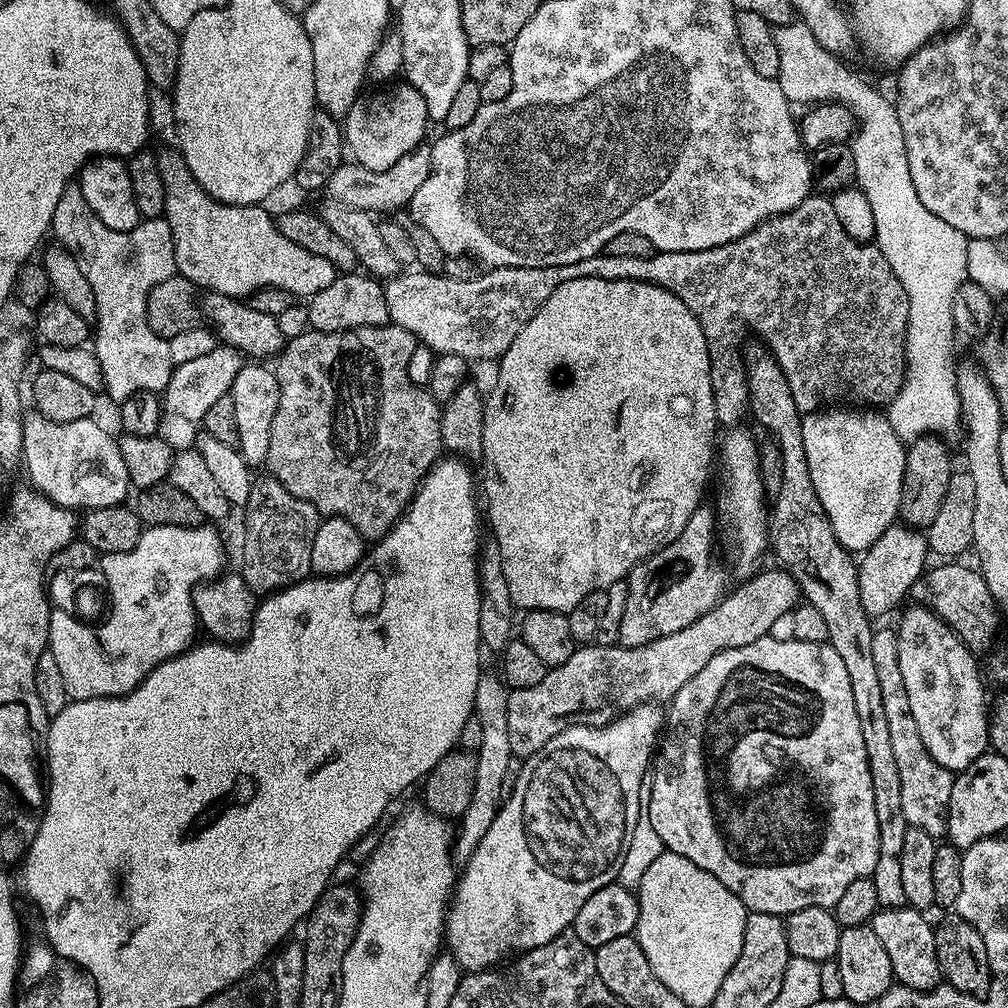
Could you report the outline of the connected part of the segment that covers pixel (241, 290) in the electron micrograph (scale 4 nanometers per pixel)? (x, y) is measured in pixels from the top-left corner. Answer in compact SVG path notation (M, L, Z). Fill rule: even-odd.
M175 147L168 148L157 155L158 171L162 173L162 186L166 186L166 206L163 219L170 226L170 234L174 238L174 258L176 270L190 282L194 282L206 292L217 292L237 298L247 298L263 288L281 288L290 290L298 298L317 296L338 275L337 268L326 258L318 258L318 254L310 254L310 250L302 250L290 238L285 238L274 219L260 204L224 204L215 200L190 174L190 166L182 158Z

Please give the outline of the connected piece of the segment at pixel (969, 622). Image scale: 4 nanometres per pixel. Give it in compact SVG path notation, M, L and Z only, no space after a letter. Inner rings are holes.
M940 562L937 568L929 567L918 582L914 582L910 596L917 605L930 609L938 618L946 621L973 653L981 654L991 646L992 635L996 632L996 600L979 571L960 563L964 562Z

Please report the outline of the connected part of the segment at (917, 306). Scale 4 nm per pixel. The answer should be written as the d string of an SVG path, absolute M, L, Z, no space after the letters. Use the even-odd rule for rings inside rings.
M793 22L791 24L781 24L775 29L776 41L778 42L778 54L782 63L778 66L778 74L776 81L782 86L782 94L786 94L789 104L793 106L815 106L817 104L827 104L835 102L850 106L853 113L859 114L862 119L859 121L858 127L850 141L852 153L854 154L854 170L856 171L855 187L862 190L862 194L866 194L866 199L870 201L870 210L874 210L874 230L876 231L876 239L874 241L877 248L882 250L882 254L886 258L886 262L890 262L890 270L894 270L896 280L902 282L902 290L906 290L906 298L910 302L910 318L908 319L908 341L906 342L906 350L904 358L906 361L906 371L904 373L904 385L902 390L894 397L892 403L887 405L886 415L890 426L894 426L894 434L898 434L898 438L905 442L917 440L919 436L938 436L941 438L949 438L955 432L959 433L962 428L960 419L960 399L958 398L958 390L956 389L956 369L958 360L952 357L952 347L958 341L958 333L954 326L954 314L952 307L954 306L954 294L958 294L958 290L968 280L967 274L967 244L968 237L962 234L962 230L954 230L954 226L950 226L947 222L942 222L942 218L938 218L938 214L930 214L930 210L926 210L926 206L922 206L921 200L918 198L918 190L914 190L914 182L910 179L910 162L906 162L906 142L902 138L902 122L898 122L898 114L896 113L896 105L890 99L887 100L874 85L868 80L863 80L860 76L855 76L850 69L844 65L843 59L837 58L833 53L826 51L818 42L818 38L814 38L813 32L810 31L810 26L806 26L803 22Z

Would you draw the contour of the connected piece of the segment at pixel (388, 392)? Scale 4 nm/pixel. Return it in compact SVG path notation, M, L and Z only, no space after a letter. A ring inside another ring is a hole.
M391 322L382 324L378 328L351 328L349 332L309 330L300 336L291 337L285 343L283 352L274 364L280 393L278 394L278 410L274 414L274 426L270 430L267 471L278 482L282 482L282 486L286 486L286 490L290 490L294 498L302 498L302 502L310 502L310 506L314 506L321 517L337 516L350 522L350 526L354 526L354 530L358 530L358 534L368 542L382 539L395 526L397 520L408 511L408 503L412 501L413 496L420 489L421 482L445 451L440 425L441 405L427 387L410 382L408 373L410 354L414 354L417 343L416 337Z

